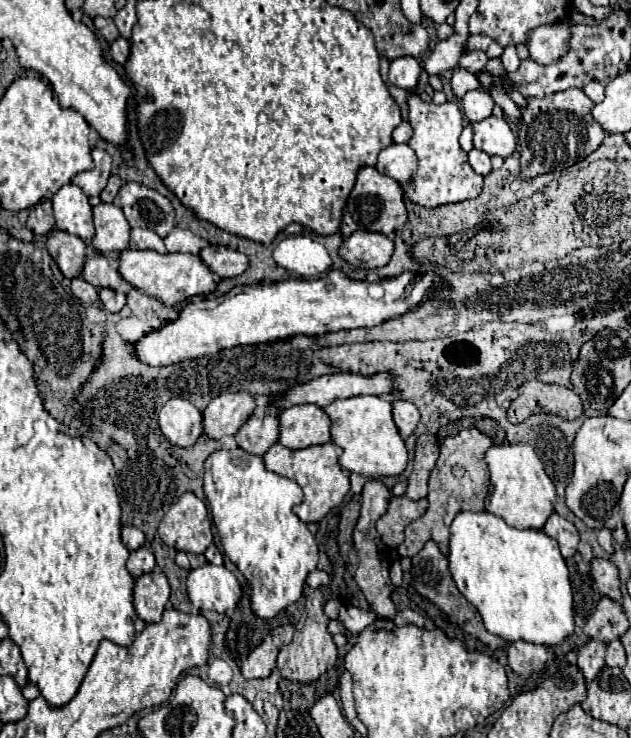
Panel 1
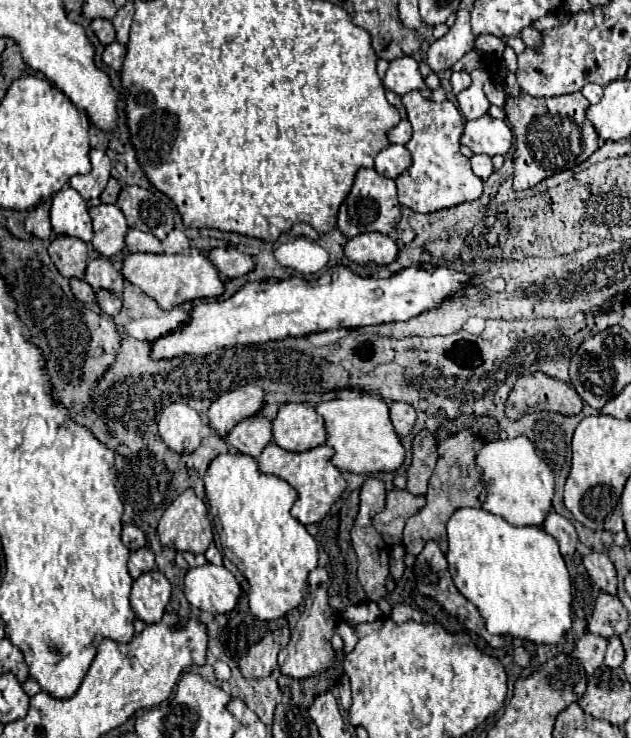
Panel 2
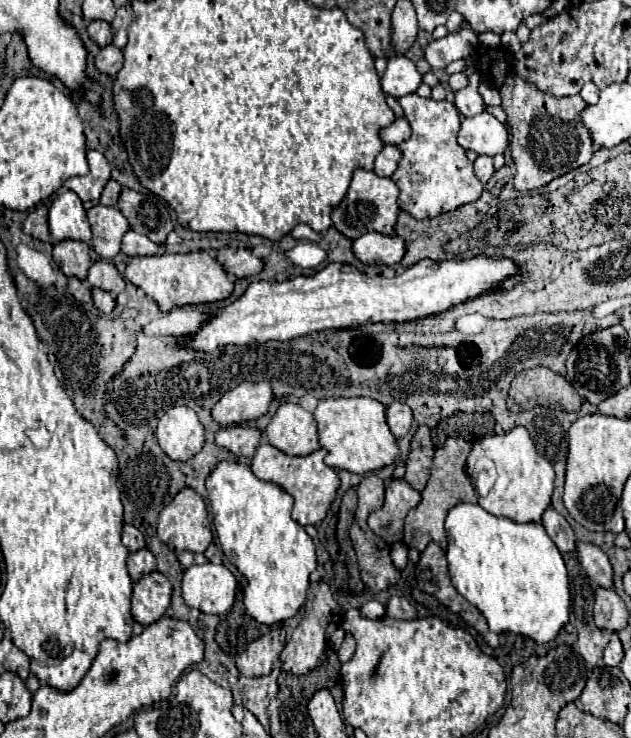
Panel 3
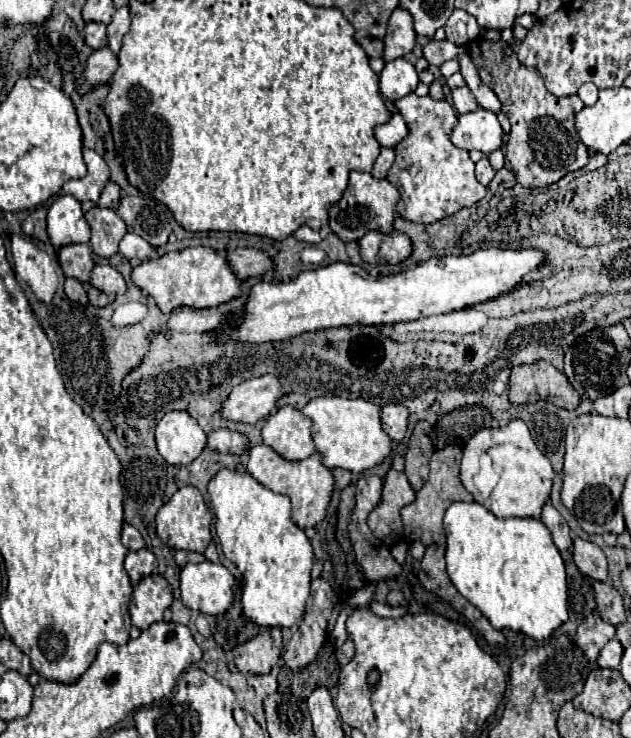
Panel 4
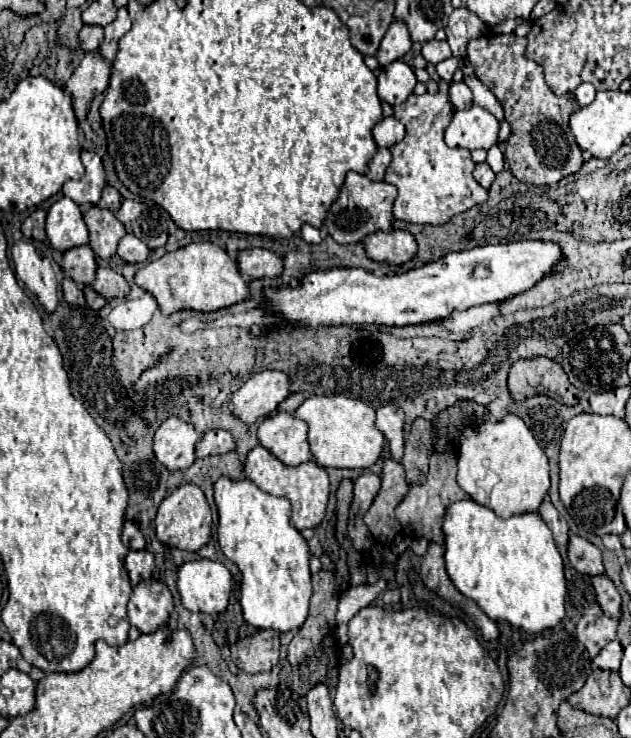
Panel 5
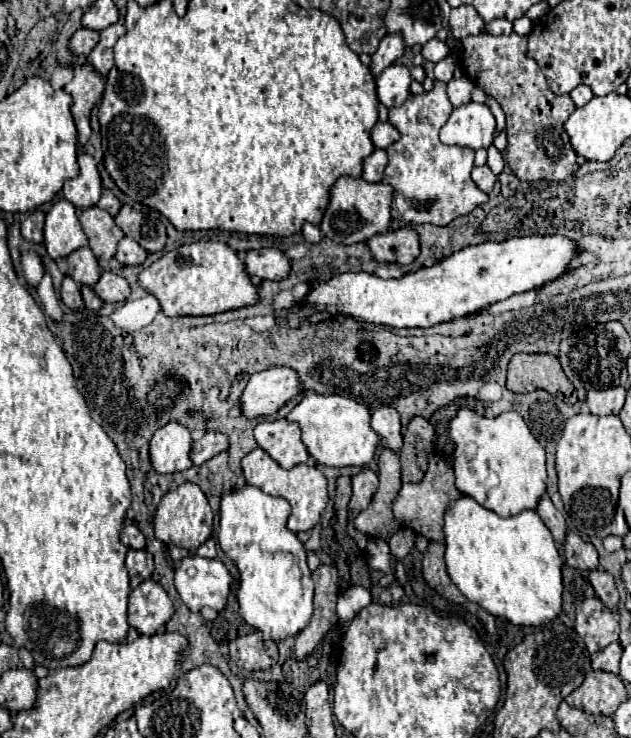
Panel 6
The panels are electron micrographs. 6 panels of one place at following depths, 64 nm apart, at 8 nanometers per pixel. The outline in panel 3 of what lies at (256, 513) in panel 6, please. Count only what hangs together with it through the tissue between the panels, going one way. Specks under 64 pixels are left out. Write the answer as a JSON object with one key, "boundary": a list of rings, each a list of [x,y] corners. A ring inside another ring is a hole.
{"boundary":[[[222,460],[220,464],[216,464],[216,468],[206,480],[206,490],[210,496],[214,528],[222,552],[248,580],[248,586],[244,590],[246,612],[260,624],[274,624],[296,616],[296,612],[306,600],[308,576],[316,568],[316,548],[306,530],[290,518],[292,496],[284,492],[284,488],[280,488],[278,484],[256,478],[250,470],[250,464],[230,460]]]}

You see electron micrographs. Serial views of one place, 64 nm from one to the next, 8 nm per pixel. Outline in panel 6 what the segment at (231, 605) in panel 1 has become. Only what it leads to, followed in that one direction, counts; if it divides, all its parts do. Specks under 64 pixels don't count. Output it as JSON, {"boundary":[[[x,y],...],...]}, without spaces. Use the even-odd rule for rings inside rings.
{"boundary":[[[188,556],[176,566],[174,584],[190,612],[200,612],[204,606],[222,610],[230,594],[232,576],[220,560]]]}

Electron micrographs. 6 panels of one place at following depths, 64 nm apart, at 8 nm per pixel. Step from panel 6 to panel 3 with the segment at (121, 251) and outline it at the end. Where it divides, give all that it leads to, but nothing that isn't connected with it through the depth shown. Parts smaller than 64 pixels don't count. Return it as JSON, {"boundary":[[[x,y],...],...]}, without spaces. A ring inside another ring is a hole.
{"boundary":[[[128,230],[122,238],[122,252],[128,256],[154,256],[160,252],[160,244],[148,240],[148,236]]]}

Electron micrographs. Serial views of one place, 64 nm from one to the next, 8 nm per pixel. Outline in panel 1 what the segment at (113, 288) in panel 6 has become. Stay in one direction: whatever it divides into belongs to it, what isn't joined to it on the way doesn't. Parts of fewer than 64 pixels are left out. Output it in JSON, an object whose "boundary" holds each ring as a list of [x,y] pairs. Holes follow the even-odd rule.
{"boundary":[[[98,254],[94,258],[86,258],[84,260],[84,270],[82,270],[82,278],[90,284],[94,284],[96,288],[112,288],[112,290],[120,290],[122,286],[122,276],[118,274],[118,270],[114,270],[108,262],[106,256]]]}

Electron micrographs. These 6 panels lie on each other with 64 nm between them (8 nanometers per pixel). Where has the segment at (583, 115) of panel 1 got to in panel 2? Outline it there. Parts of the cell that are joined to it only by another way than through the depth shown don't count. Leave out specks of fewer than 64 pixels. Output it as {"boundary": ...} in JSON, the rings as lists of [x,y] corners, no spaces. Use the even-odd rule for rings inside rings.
{"boundary":[[[582,92],[562,94],[558,98],[532,98],[522,94],[520,98],[508,98],[506,118],[516,136],[516,158],[514,158],[514,188],[526,190],[536,186],[540,180],[558,174],[562,170],[582,164],[596,148],[598,136],[586,118],[590,102]]]}

